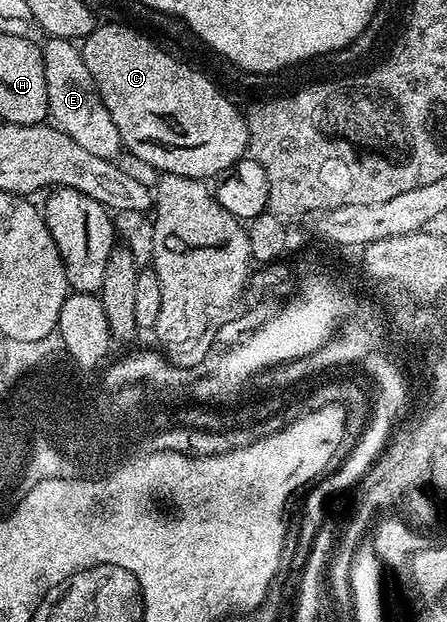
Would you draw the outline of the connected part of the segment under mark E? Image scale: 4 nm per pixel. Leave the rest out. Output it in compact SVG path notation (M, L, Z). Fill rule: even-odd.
M48 38L42 46L45 65L45 83L48 118L52 124L69 135L86 152L105 159L114 160L120 154L123 142L105 109L103 98L95 84L95 78L85 65L80 48L72 41L61 38Z

